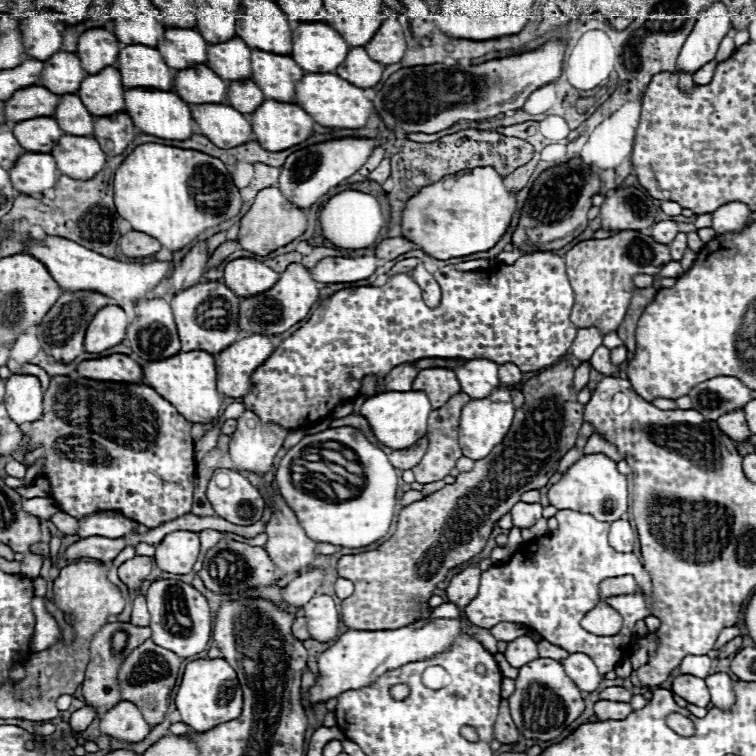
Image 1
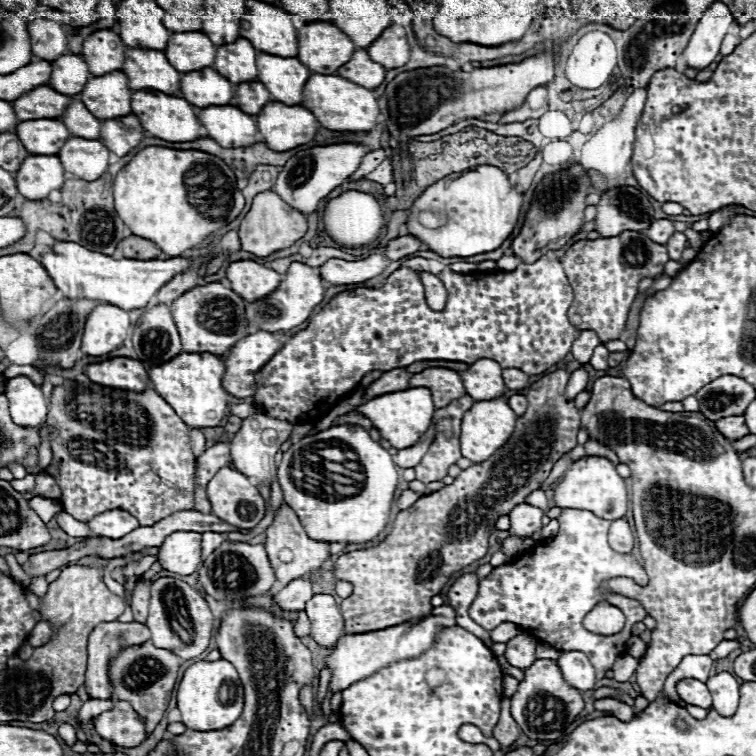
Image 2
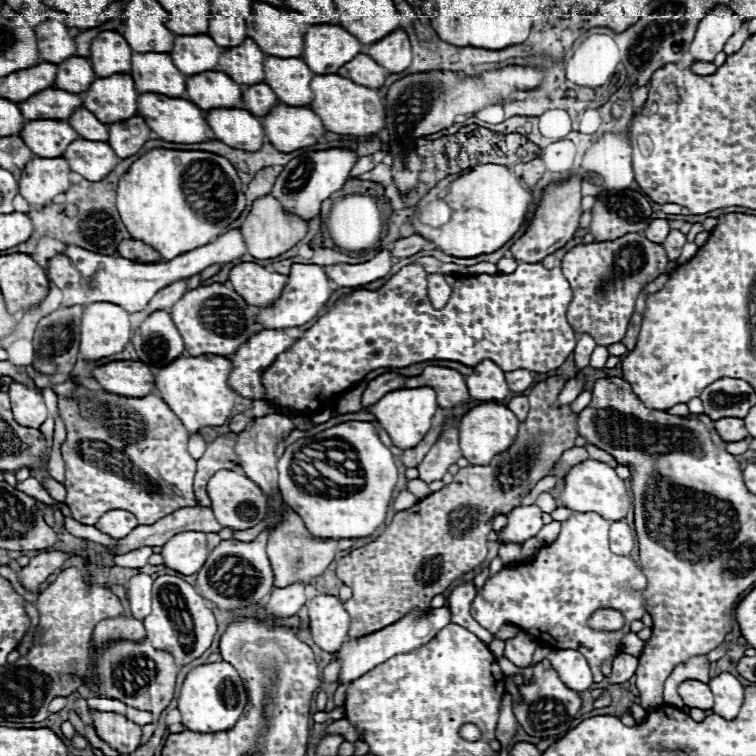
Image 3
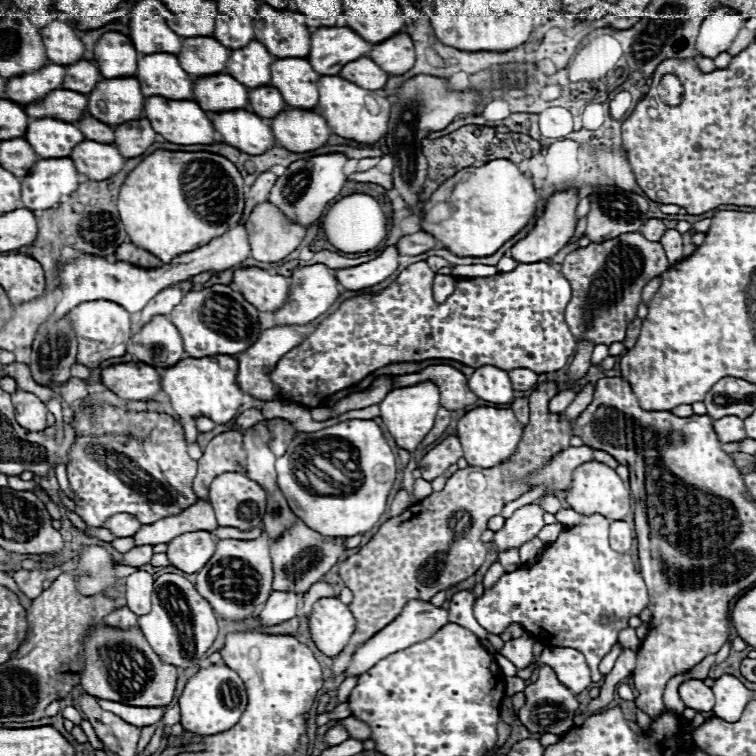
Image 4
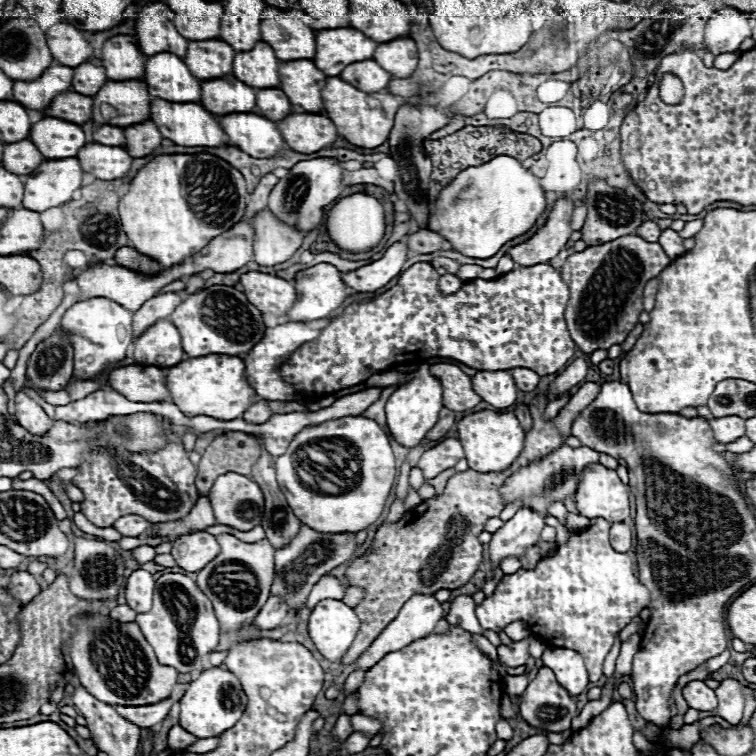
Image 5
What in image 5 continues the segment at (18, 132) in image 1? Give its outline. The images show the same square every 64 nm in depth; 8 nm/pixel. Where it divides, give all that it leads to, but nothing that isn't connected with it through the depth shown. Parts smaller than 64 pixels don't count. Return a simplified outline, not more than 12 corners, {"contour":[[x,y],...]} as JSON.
{"contour":[[50,116],[30,140],[48,160],[72,158],[86,144],[82,126]]}

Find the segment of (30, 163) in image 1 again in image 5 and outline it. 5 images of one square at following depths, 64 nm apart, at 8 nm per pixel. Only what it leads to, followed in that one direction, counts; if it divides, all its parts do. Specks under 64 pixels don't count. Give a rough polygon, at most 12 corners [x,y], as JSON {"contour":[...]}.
{"contour":[[76,158],[44,160],[24,182],[22,206],[44,212],[82,186]]}

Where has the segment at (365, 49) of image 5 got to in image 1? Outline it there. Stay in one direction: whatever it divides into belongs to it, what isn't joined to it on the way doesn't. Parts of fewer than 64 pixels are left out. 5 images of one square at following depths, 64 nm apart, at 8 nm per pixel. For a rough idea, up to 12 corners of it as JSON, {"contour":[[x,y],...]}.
{"contour":[[326,24],[292,30],[292,58],[304,72],[334,72],[346,40]]}

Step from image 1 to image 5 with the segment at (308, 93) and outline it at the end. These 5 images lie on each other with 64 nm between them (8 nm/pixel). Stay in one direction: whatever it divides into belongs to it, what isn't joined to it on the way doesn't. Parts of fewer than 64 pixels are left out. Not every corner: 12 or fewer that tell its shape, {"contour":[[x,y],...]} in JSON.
{"contour":[[330,76],[324,112],[362,148],[388,140],[402,106]]}

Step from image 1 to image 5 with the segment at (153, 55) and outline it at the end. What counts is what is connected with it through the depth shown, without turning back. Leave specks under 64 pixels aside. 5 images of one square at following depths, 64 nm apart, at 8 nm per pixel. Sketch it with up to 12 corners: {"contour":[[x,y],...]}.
{"contour":[[170,52],[148,56],[152,98],[200,100],[198,78]]}

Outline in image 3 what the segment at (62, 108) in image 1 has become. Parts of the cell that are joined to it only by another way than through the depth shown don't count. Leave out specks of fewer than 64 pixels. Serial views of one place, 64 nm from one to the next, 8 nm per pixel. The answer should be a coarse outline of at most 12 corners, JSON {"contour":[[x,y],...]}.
{"contour":[[84,106],[68,124],[84,140],[108,140],[108,128]]}

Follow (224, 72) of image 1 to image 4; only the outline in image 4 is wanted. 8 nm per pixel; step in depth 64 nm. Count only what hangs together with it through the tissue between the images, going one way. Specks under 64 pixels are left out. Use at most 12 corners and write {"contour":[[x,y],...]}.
{"contour":[[260,42],[230,52],[224,72],[248,88],[270,84],[274,56]]}

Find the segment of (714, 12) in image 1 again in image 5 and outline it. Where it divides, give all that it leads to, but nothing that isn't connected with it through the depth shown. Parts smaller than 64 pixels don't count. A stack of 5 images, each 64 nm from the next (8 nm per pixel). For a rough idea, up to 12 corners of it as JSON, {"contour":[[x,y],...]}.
{"contour":[[726,8],[708,18],[704,46],[718,56],[748,36],[748,16]]}

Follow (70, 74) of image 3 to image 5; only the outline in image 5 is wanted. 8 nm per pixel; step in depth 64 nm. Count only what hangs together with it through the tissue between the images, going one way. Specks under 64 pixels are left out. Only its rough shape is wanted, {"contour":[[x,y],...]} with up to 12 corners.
{"contour":[[92,62],[74,68],[72,90],[94,96],[108,80]]}

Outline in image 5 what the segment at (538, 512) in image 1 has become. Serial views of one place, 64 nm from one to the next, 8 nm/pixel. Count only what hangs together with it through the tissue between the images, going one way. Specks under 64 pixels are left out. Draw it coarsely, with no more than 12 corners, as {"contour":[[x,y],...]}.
{"contour":[[532,508],[492,534],[492,568],[506,556],[520,558],[540,540],[544,518]]}

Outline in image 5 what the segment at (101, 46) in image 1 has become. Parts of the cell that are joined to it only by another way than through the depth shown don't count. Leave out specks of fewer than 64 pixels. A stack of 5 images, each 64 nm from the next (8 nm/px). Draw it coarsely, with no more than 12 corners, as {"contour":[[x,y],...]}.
{"contour":[[132,36],[102,46],[108,80],[142,80],[146,56]]}

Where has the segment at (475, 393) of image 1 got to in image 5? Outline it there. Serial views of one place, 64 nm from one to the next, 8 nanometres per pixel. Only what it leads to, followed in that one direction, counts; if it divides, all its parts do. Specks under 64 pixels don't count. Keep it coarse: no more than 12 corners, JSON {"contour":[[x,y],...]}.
{"contour":[[480,370],[472,386],[496,408],[516,402],[508,370]]}

